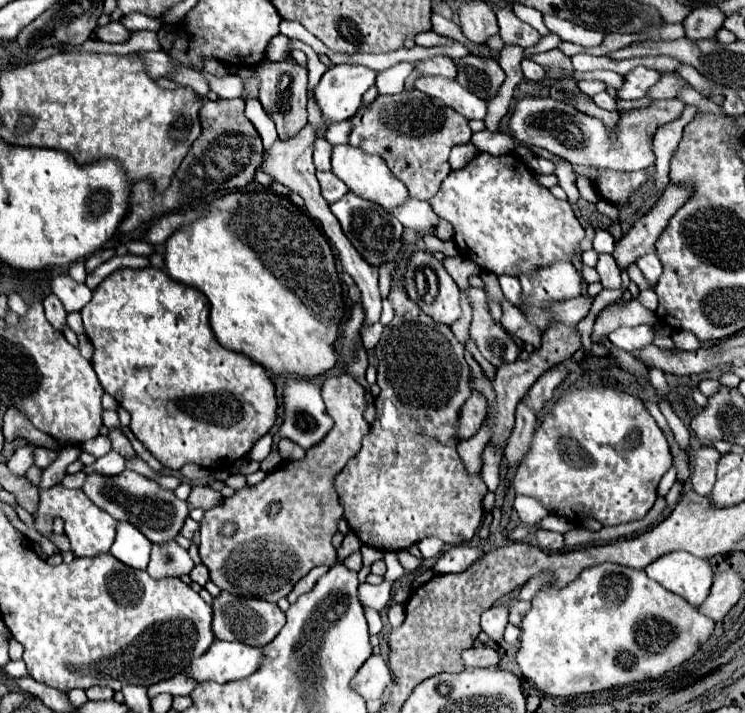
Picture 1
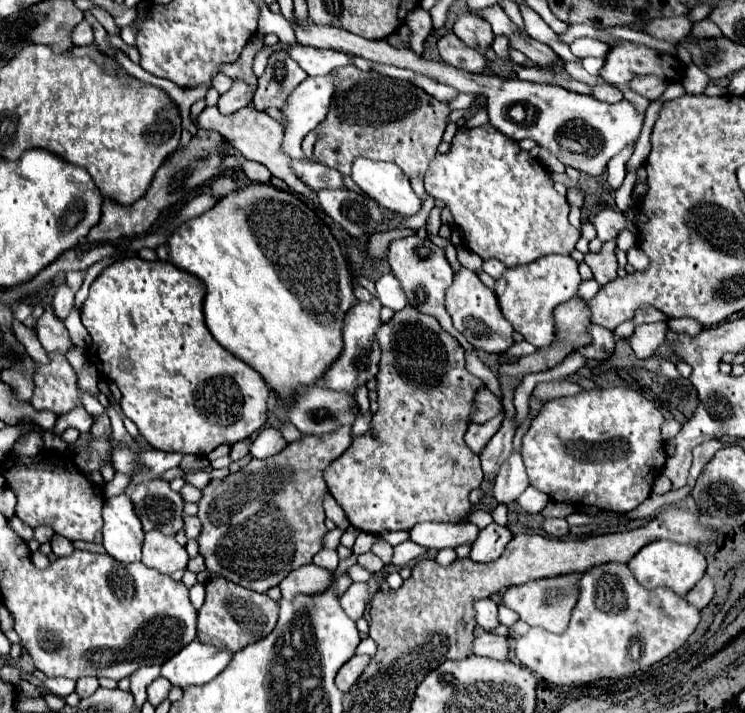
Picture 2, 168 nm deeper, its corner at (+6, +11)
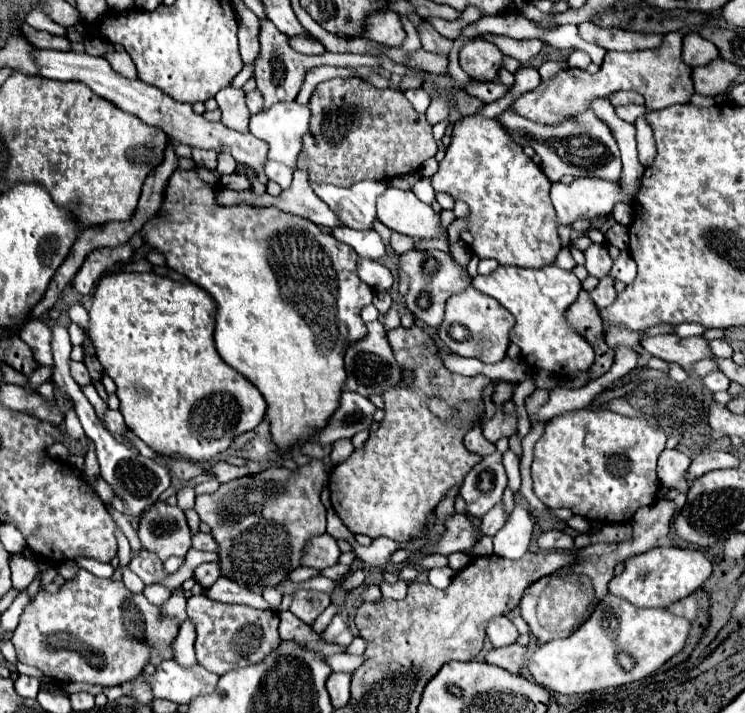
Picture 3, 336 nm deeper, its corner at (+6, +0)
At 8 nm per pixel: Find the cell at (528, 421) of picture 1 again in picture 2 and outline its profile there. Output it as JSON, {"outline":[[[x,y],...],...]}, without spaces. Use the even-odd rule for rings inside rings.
{"outline":[[[513,452],[511,458],[503,464],[501,472],[497,474],[495,486],[493,486],[493,498],[497,504],[511,504],[519,498],[519,494],[529,486],[527,472],[521,460],[519,452]]]}

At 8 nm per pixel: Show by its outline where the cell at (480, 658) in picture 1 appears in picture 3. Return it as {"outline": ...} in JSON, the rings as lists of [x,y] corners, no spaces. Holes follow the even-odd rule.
{"outline":[[[513,643],[509,647],[501,647],[501,649],[491,649],[487,655],[485,655],[485,661],[491,663],[491,665],[497,665],[509,673],[519,673],[523,663],[525,663],[525,653],[527,649]]]}

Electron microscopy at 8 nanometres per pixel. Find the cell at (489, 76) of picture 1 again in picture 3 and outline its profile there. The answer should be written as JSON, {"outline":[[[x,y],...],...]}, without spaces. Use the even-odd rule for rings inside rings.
{"outline":[[[423,23],[419,27],[419,37],[423,43],[425,51],[437,53],[437,55],[449,55],[449,51],[453,49],[453,39],[447,39],[443,35],[439,35],[429,23]]]}

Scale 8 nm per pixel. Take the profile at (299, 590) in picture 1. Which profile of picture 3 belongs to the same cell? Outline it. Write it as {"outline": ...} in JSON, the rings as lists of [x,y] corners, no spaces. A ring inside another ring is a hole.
{"outline":[[[295,589],[291,593],[291,607],[289,611],[299,617],[303,623],[313,625],[313,621],[327,609],[331,597],[327,593],[315,589]]]}

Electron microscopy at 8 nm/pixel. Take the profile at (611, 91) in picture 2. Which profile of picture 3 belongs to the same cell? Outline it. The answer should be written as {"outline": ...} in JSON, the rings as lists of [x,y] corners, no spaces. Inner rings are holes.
{"outline":[[[619,105],[615,107],[615,113],[619,119],[627,121],[627,123],[635,123],[635,119],[645,113],[645,107],[643,105]]]}

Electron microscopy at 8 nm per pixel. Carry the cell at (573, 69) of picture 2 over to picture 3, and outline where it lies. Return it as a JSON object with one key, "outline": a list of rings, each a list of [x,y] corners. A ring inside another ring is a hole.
{"outline":[[[619,91],[619,93],[613,93],[613,95],[609,95],[609,101],[611,101],[611,105],[627,105],[627,103],[645,105],[643,95],[635,93],[635,91]]]}

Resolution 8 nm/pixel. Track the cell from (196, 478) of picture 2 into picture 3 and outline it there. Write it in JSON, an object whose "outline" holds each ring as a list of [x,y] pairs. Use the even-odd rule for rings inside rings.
{"outline":[[[187,485],[187,487],[183,487],[179,493],[177,493],[177,505],[185,511],[185,509],[191,509],[193,507],[193,503],[195,503],[195,489],[191,487],[191,485]]]}

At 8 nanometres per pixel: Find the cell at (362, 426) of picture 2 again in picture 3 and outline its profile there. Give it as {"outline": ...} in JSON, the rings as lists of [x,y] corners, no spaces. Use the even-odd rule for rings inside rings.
{"outline":[[[339,439],[339,441],[335,441],[333,443],[333,449],[331,449],[331,463],[333,465],[339,465],[341,461],[345,461],[351,453],[353,453],[353,443],[351,443],[351,439]]]}

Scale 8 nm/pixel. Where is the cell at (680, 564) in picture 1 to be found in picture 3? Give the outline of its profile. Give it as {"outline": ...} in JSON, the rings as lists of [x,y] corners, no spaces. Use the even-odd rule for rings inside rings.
{"outline":[[[655,547],[647,553],[627,559],[623,573],[611,579],[609,591],[625,597],[637,607],[669,607],[671,603],[697,591],[709,579],[709,575],[711,563],[703,553],[681,547]]]}

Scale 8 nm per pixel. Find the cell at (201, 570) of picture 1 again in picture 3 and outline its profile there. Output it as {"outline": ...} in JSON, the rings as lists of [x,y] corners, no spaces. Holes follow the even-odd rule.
{"outline":[[[201,563],[195,573],[193,573],[193,579],[203,585],[205,589],[211,587],[217,579],[219,579],[219,565],[217,563]]]}

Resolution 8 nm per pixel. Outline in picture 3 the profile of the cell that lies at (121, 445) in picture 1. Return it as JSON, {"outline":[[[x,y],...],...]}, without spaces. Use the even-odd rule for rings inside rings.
{"outline":[[[29,321],[21,331],[19,337],[31,347],[35,359],[45,367],[55,367],[51,355],[51,329],[41,321]]]}

